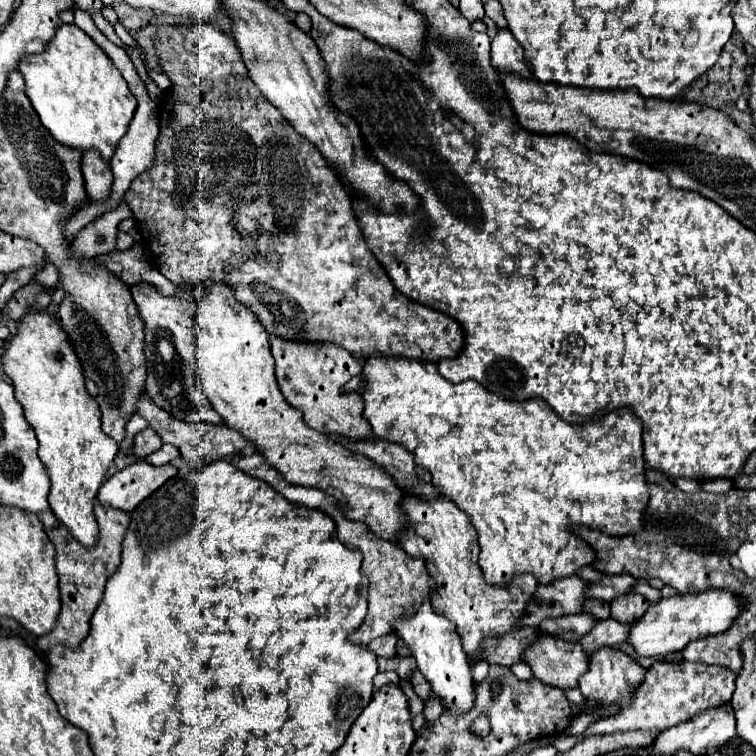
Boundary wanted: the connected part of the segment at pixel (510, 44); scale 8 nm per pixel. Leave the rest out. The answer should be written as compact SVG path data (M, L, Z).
M498 29L496 37L492 39L492 65L500 71L512 71L522 77L532 77L528 65L524 63L520 43L516 43L514 35L506 29Z

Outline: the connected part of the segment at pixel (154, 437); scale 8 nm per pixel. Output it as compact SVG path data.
M152 427L144 429L142 433L138 433L134 437L134 453L138 455L138 459L148 455L148 453L152 453L152 451L156 451L156 449L160 449L162 445L164 445L162 437Z

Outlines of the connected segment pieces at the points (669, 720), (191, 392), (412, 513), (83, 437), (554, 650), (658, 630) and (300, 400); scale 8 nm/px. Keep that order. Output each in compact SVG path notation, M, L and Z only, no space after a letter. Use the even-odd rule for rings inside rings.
M656 661L648 669L646 679L640 685L640 691L636 693L636 703L632 703L632 707L628 707L628 711L620 711L612 717L594 721L578 737L560 733L550 736L549 741L559 752L566 752L578 741L582 741L590 735L606 735L606 733L628 731L628 729L656 731L656 733L666 731L668 727L690 721L698 713L728 705L732 701L732 693L734 693L734 679L736 679L736 675L720 665L706 665L706 663L692 663L692 661L680 661L680 663Z
M132 285L132 297L138 305L140 317L146 323L146 359L148 359L148 379L146 379L146 395L160 409L170 413L180 421L192 423L222 423L220 415L208 403L202 387L196 383L196 335L194 335L194 317L196 317L196 301L192 297L190 287L180 287L178 297L164 297L152 285ZM158 339L166 339L174 345L174 359L164 361L164 357L156 351Z
M404 497L402 503L408 515L408 527L400 535L400 547L414 559L422 557L426 569L434 581L432 585L432 609L456 625L456 633L460 635L462 647L472 663L480 663L482 659L482 643L488 637L502 637L520 629L522 617L526 617L526 609L538 589L536 579L532 575L520 575L512 587L496 587L488 585L478 567L478 537L470 523L470 517L458 509L452 501L442 497L436 503L420 503L418 499Z
M46 311L24 315L18 325L18 335L10 339L2 355L2 363L6 375L12 379L24 417L40 441L38 457L52 483L48 495L50 509L80 545L94 547L98 543L94 501L118 453L118 443L104 435L100 427L98 403L84 387L82 367L72 347L68 347L56 317Z
M540 633L540 643L528 651L528 659L524 661L532 667L534 677L562 691L576 689L578 677L588 671L588 655L578 643L544 633Z
M718 589L704 591L692 597L676 595L670 599L660 599L658 603L652 603L650 609L640 619L630 623L626 643L634 647L636 655L664 657L668 653L682 651L688 641L728 629L728 625L736 619L736 613L740 613L740 601L732 593L724 593Z
M272 339L272 355L276 361L276 379L286 401L304 413L304 423L326 435L340 435L350 441L376 439L372 427L364 419L364 399L360 391L344 391L344 385L362 373L362 363L348 355L344 347L296 347Z

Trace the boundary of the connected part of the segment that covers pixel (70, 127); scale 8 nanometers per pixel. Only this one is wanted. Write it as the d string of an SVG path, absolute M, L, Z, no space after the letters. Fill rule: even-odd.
M60 25L56 39L46 51L24 59L18 71L26 81L26 95L32 101L42 125L64 145L86 153L96 149L110 163L118 141L126 135L136 111L136 99L128 91L118 67L108 55L76 25Z

